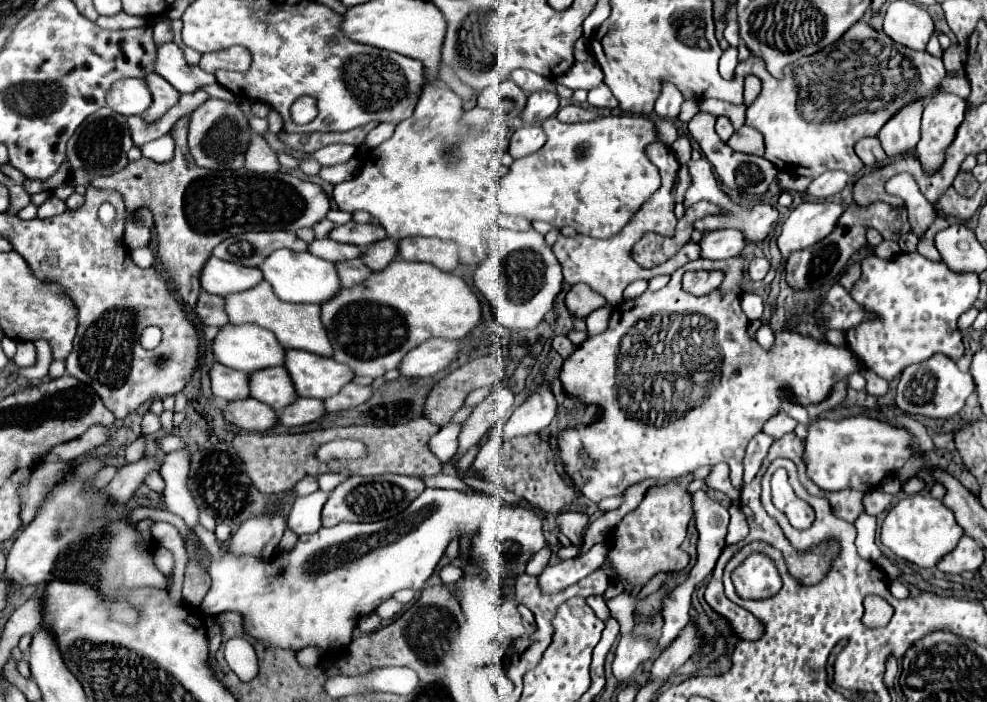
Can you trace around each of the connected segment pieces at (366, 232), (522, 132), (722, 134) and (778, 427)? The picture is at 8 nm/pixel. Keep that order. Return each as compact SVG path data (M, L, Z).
M348 221L344 225L336 225L330 235L330 239L338 241L338 243L352 243L352 245L368 245L380 239L386 239L386 231L384 227L380 227L378 223L366 223L366 225L358 225L354 221Z
M530 125L530 127L522 127L518 129L512 139L510 139L510 149L508 153L518 159L524 155L530 155L534 151L538 151L542 145L546 143L546 135L542 131L540 125Z
M720 116L716 119L715 130L719 135L720 139L725 143L735 132L731 121L725 116Z
M783 410L776 415L776 419L770 419L766 425L764 425L764 433L770 435L772 439L778 439L786 433L792 432L797 426L797 421L793 418L790 418Z

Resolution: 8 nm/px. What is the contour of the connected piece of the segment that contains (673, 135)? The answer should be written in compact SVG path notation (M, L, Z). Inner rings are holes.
M658 120L655 122L660 141L670 146L677 140L677 128L673 122L667 120Z

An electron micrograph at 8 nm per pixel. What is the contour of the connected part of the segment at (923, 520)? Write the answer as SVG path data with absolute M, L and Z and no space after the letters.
M910 495L892 505L882 521L880 541L900 559L916 563L918 567L934 567L946 553L950 553L960 537L964 535L962 527L956 523L952 511L938 499L930 495Z

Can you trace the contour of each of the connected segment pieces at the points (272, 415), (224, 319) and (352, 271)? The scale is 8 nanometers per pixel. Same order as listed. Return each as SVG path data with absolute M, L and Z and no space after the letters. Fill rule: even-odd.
M252 397L226 403L222 415L228 423L246 431L268 431L276 423L276 411Z
M202 291L198 297L198 305L196 305L196 315L200 319L200 323L206 325L214 325L220 327L224 323L228 323L228 315L224 313L224 297L212 295Z
M360 259L338 261L336 271L338 271L338 279L340 279L342 287L354 287L356 283L362 283L370 275L370 269L364 267L364 263Z

